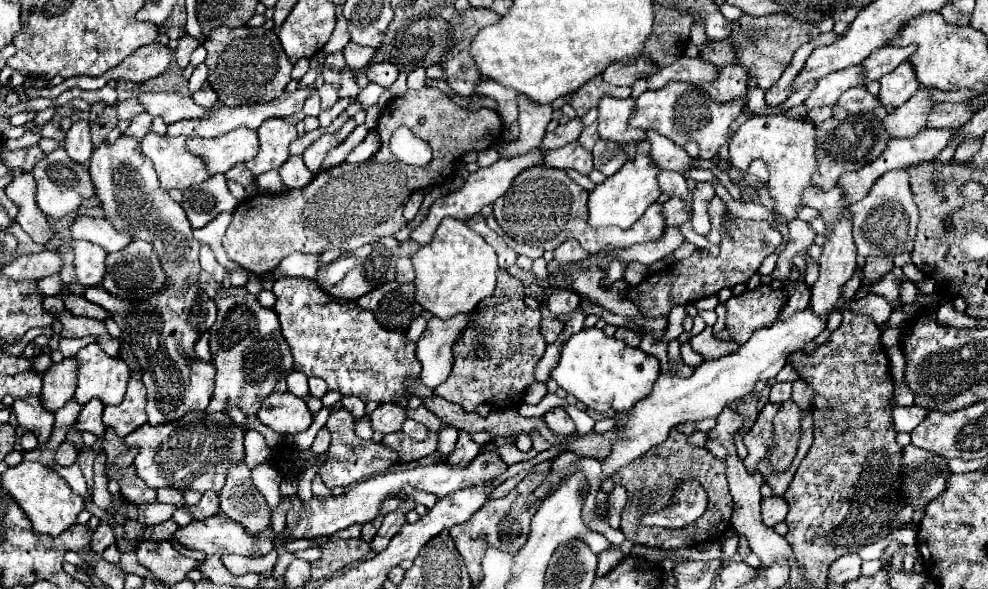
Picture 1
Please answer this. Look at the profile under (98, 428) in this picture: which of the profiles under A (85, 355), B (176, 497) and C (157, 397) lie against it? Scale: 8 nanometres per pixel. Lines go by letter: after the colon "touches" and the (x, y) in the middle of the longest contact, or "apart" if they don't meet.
A: touches (94, 398)
B: apart
C: apart

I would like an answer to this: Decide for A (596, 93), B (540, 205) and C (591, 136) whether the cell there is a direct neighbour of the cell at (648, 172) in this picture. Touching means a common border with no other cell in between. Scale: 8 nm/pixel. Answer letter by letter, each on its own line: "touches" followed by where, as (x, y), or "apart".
A: apart
B: touches (612, 225)
C: apart

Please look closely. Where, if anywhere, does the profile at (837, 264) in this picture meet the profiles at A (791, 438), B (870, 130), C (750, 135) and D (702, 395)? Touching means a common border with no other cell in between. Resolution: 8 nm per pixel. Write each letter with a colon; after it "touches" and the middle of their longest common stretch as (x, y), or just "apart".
A: apart
B: touches (826, 190)
C: touches (803, 191)
D: touches (816, 312)

